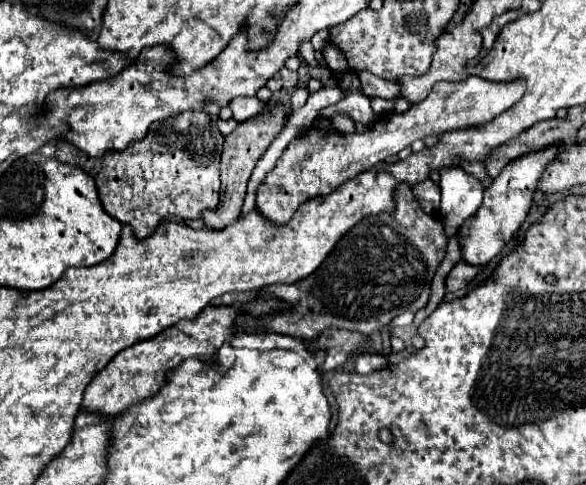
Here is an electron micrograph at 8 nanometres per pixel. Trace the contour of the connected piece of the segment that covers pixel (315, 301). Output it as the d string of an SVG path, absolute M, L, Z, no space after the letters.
M401 185L397 189L397 207L393 213L383 213L377 217L367 217L359 225L355 225L329 253L327 261L317 267L315 273L309 277L291 283L291 285L267 285L257 291L259 297L265 299L277 299L289 305L289 309L271 311L265 315L249 315L247 311L237 313L235 327L245 333L261 333L261 331L273 331L273 333L285 333L285 335L297 335L303 339L315 339L325 327L341 327L349 331L359 331L363 335L371 335L375 329L381 329L389 325L389 321L401 313L419 313L427 307L431 297L431 279L445 257L447 251L447 235L443 229L443 221L437 215L427 215L417 199L413 197L411 189Z

